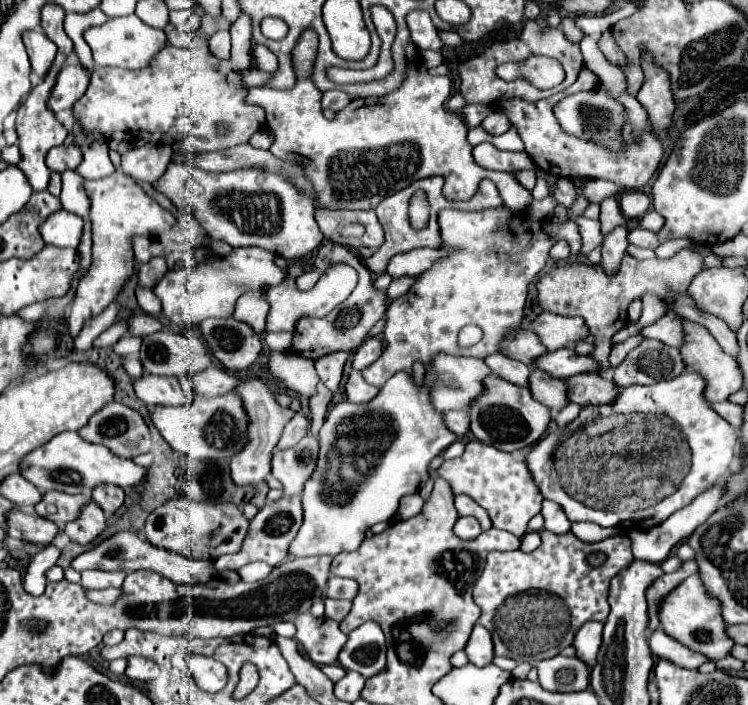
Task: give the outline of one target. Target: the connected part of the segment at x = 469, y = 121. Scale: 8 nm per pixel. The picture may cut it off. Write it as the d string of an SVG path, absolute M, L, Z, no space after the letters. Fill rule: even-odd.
M466 105L462 111L462 117L468 127L478 127L480 121L490 113L492 113L492 109L488 105Z

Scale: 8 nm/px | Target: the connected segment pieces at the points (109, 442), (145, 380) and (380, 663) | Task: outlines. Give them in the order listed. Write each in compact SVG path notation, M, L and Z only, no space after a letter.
M112 401L108 403L104 409L100 409L90 421L86 427L82 427L78 431L78 435L90 443L100 443L100 445L106 445L108 449L112 449L116 455L120 457L136 457L136 455L142 455L142 453L148 453L152 449L152 437L150 437L150 429L146 425L146 421L142 419L142 415L124 405L124 403L118 403L118 401Z
M144 373L134 381L134 391L138 399L142 399L148 407L158 405L188 405L192 401L192 393L186 395L180 381L176 377L158 377Z
M368 621L348 635L342 653L338 655L340 667L370 677L386 665L386 643L378 623Z

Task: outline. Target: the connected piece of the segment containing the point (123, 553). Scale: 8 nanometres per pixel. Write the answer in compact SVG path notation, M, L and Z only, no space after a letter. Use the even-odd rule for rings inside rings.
M120 531L114 537L102 541L98 547L78 555L72 561L72 567L76 571L86 571L86 569L102 569L102 571L124 571L124 573L132 573L132 571L156 571L162 577L174 581L174 583L202 583L208 581L214 575L214 567L212 561L196 561L196 559L188 559L176 553L170 553L166 549L154 549L154 545L150 545L146 539L140 539L136 533L132 531Z

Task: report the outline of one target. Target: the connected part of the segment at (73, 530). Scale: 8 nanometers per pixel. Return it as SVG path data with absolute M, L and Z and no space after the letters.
M92 501L86 509L82 509L82 517L78 517L78 521L70 521L70 525L66 525L64 533L70 537L70 541L88 545L100 533L104 533L104 529L106 529L106 517L102 509L98 509L98 505L94 505Z

